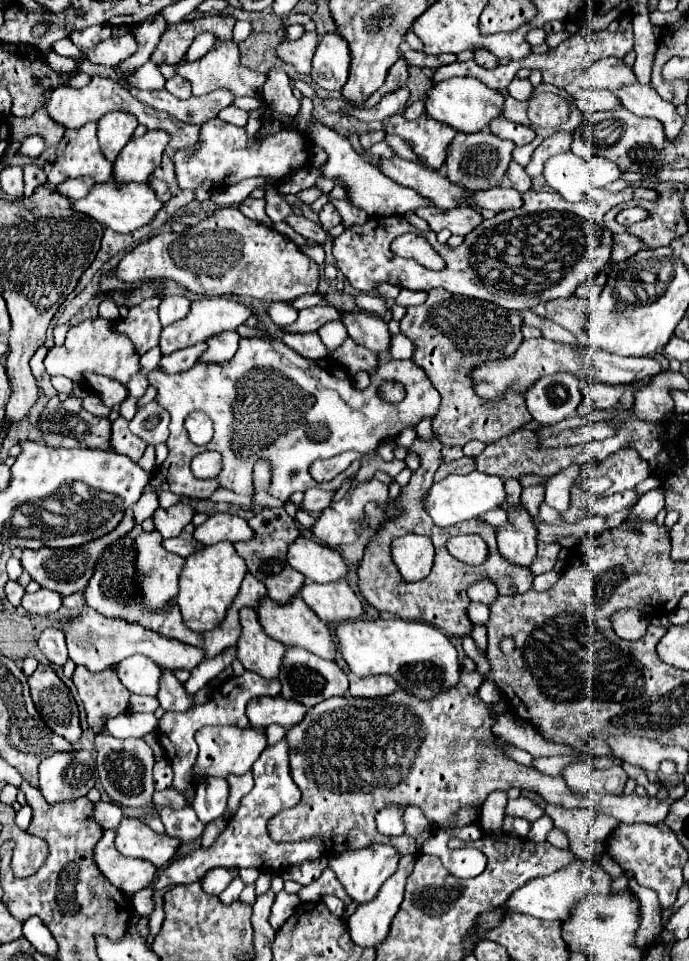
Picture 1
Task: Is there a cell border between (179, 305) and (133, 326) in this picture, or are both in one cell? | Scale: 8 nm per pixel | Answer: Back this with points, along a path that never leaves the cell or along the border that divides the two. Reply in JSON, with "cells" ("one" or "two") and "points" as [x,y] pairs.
{"cells":"two","points":[[161,297],[161,304],[159,305],[158,314],[161,325],[163,327]]}

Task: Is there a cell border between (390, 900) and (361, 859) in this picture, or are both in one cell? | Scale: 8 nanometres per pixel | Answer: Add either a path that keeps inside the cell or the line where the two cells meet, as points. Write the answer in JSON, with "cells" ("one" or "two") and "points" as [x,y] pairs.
{"cells":"two","points":[[359,905],[373,900],[378,895],[384,882],[395,875],[400,859],[403,856]]}

